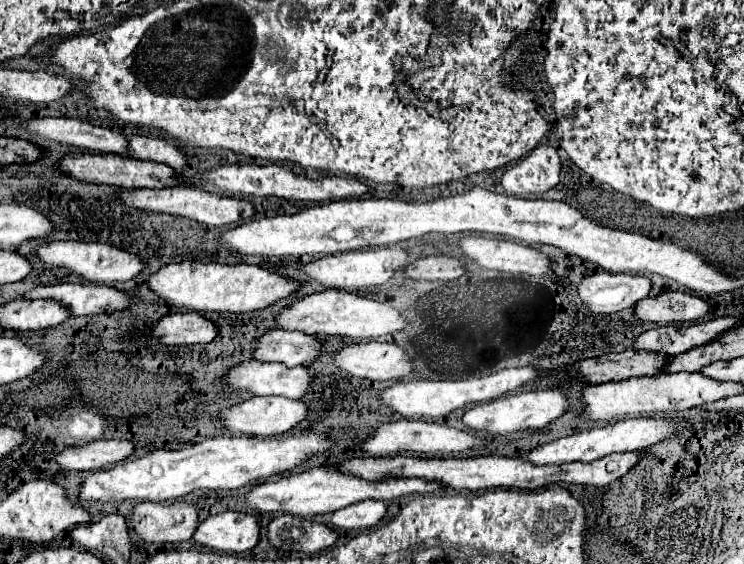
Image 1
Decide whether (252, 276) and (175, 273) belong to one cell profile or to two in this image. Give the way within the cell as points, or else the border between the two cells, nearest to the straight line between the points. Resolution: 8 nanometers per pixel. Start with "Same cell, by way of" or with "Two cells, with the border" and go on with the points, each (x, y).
Same cell, by way of (229, 272), (212, 280)

